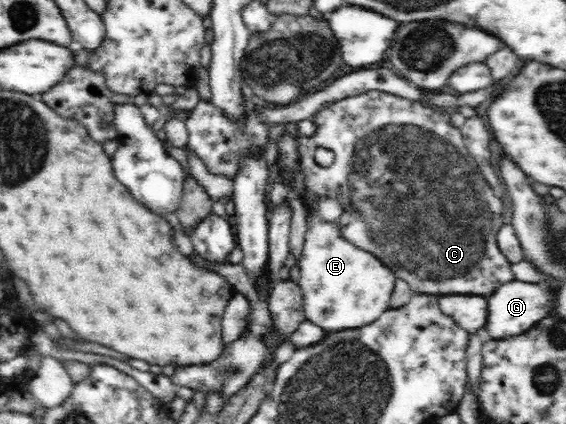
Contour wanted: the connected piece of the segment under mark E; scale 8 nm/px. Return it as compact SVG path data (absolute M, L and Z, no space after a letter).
M317 212L307 218L307 224L305 246L297 259L301 270L297 285L302 290L305 320L327 332L341 332L375 322L380 314L390 309L395 284L393 272L373 254L343 238L337 224L322 222Z

